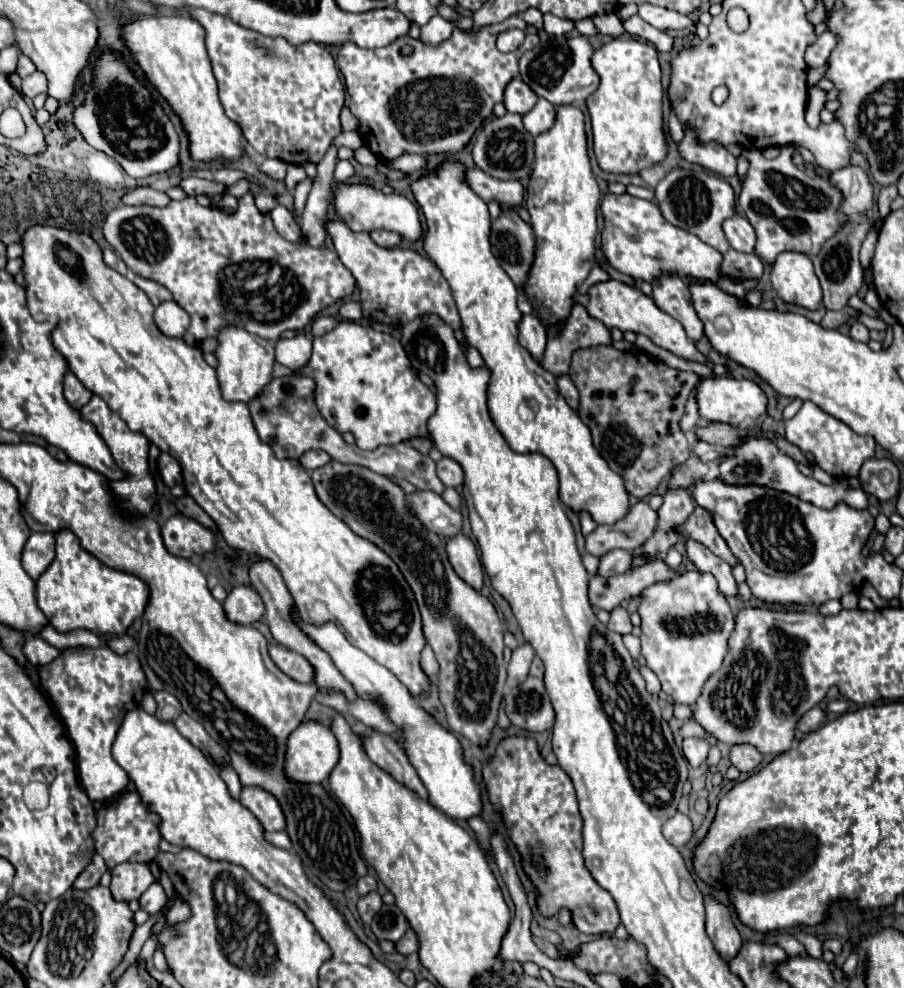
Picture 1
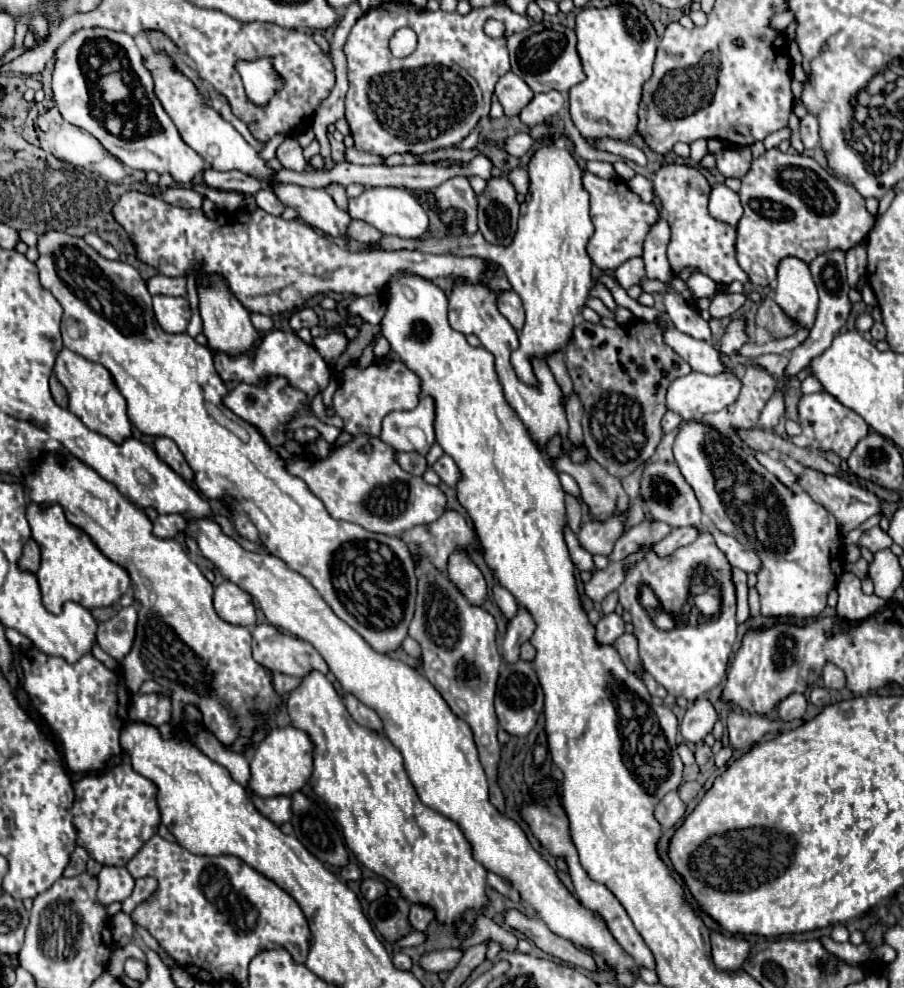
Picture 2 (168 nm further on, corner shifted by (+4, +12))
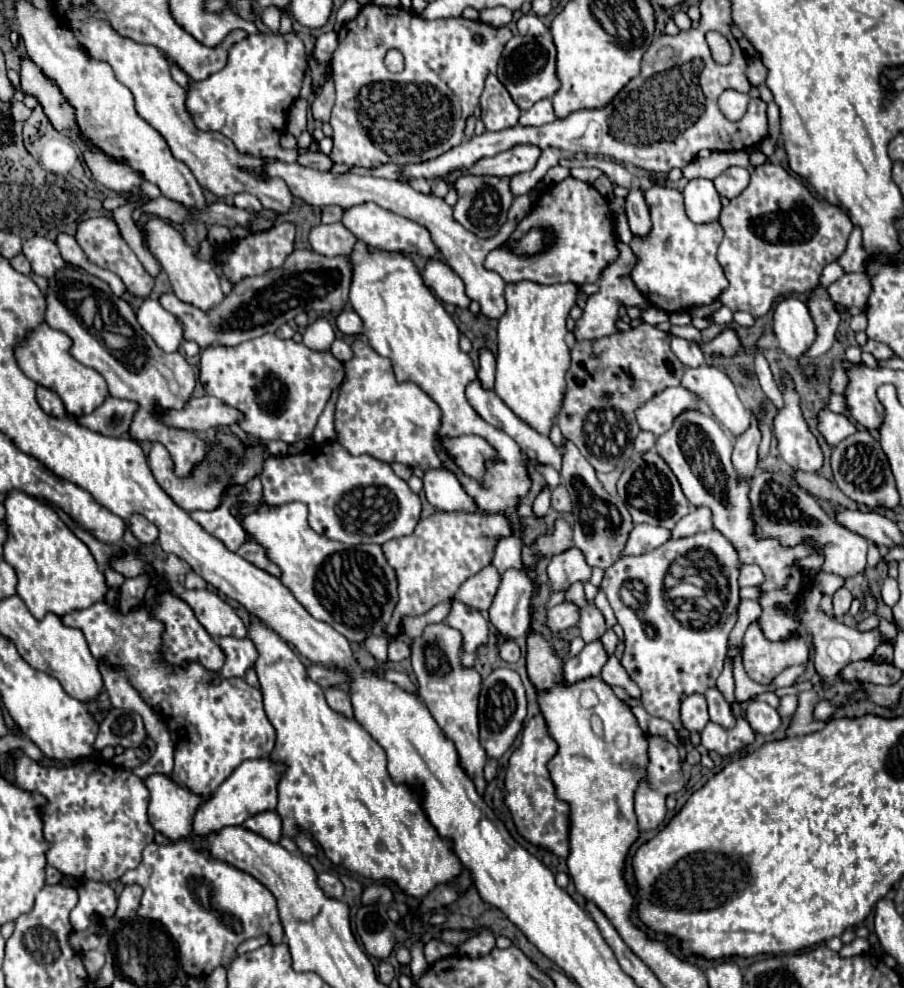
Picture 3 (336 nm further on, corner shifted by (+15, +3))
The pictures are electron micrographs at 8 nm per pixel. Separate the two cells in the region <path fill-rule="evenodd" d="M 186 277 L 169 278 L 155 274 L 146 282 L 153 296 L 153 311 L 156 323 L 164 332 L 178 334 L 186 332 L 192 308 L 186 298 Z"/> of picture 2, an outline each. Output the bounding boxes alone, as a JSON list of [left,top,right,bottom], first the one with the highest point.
[[146,274,186,297],[153,295,192,334]]

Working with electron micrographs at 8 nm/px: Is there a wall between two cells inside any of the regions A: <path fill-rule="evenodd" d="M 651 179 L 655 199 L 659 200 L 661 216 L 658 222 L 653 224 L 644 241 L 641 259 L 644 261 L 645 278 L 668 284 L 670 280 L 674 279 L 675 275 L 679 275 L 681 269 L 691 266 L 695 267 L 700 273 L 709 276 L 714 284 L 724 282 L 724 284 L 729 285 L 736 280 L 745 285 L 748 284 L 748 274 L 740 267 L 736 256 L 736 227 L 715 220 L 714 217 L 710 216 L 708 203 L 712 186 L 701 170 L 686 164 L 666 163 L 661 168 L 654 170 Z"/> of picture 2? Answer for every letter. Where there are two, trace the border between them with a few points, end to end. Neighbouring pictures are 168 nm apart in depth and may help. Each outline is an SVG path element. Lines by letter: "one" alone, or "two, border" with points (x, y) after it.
A: two, border (659, 207), (670, 230), (666, 255), (671, 270), (675, 274)

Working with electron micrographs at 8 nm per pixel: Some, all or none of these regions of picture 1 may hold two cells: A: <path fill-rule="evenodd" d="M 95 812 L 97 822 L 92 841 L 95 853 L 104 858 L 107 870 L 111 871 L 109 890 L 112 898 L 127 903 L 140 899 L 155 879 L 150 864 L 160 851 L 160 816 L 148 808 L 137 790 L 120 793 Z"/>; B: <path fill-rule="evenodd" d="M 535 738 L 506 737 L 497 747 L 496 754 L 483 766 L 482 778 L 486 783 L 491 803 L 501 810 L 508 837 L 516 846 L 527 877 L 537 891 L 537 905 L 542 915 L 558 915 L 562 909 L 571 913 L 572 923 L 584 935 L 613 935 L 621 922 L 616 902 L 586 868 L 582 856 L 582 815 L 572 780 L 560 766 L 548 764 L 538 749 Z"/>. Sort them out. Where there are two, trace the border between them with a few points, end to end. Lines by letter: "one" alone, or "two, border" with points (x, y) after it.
A: two, border (149, 864), (146, 862), (123, 861), (117, 863), (110, 870)
B: one

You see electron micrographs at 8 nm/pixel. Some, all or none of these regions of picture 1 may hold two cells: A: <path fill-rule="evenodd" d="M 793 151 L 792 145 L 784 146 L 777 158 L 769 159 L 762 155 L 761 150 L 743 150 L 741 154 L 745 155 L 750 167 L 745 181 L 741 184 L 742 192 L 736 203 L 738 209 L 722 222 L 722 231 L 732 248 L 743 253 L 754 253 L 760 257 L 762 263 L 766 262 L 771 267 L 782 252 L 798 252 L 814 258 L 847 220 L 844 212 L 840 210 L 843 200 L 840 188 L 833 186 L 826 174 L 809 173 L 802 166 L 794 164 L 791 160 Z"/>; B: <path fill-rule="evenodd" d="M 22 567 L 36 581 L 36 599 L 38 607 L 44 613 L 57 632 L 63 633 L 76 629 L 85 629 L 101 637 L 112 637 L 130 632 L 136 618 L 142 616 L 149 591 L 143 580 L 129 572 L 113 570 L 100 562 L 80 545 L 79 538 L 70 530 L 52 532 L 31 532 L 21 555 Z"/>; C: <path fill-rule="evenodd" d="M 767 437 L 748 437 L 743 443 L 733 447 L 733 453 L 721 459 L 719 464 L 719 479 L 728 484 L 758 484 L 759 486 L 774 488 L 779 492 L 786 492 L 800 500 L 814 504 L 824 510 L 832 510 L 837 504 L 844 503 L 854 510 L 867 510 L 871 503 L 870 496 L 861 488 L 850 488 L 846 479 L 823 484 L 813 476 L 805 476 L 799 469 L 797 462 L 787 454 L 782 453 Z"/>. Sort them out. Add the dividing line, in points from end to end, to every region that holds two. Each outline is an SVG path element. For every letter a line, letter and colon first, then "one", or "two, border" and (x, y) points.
A: two, border (737, 209), (745, 215), (754, 230), (755, 243), (753, 245), (753, 252)
B: two, border (54, 533), (53, 560), (37, 578), (37, 581)
C: one

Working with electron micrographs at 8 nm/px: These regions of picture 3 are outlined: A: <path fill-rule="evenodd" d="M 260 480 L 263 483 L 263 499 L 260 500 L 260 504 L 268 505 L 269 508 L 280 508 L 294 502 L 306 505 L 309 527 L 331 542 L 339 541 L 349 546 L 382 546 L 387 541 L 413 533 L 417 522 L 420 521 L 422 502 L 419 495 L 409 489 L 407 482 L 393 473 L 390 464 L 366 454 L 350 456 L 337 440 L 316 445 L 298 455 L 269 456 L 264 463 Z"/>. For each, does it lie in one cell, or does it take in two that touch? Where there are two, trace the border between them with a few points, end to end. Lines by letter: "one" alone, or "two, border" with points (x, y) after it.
A: one

